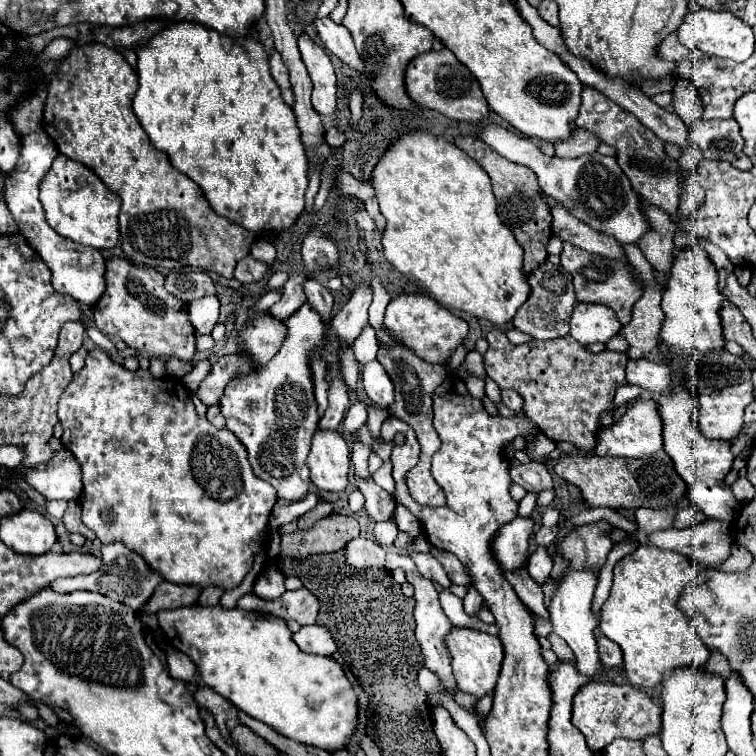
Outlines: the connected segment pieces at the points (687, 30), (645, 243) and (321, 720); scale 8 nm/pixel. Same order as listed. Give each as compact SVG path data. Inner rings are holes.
M703 8L687 12L681 26L677 28L677 34L681 44L685 44L691 50L699 50L719 58L729 58L735 62L745 62L753 54L753 44L755 44L753 30L747 24L743 24L737 16L733 16L731 12L715 12Z
M641 200L641 202L643 202L645 216L649 218L649 224L651 224L651 232L647 232L647 236L643 236L637 242L637 246L641 248L643 256L649 260L653 270L669 276L669 270L673 264L673 254L675 254L673 234L677 228L671 222L671 218L667 214L663 214L659 208L649 206L645 200Z
M183 606L159 612L157 616L163 632L175 632L175 648L195 660L201 672L201 684L215 688L215 692L231 700L245 714L265 722L295 742L323 748L327 752L337 752L351 744L359 724L359 698L351 682L345 678L337 660L299 650L283 618L269 614L245 614L239 608L225 610L221 606Z

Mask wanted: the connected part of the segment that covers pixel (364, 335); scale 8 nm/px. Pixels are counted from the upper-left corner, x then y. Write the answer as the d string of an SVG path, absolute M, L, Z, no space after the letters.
M365 326L361 330L361 334L353 342L353 352L357 356L357 362L365 364L365 362L371 362L373 358L377 358L377 348L379 346L377 346L377 338L375 338L373 326Z

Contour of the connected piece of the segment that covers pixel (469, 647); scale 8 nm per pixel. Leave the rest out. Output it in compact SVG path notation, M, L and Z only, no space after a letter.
M451 628L447 636L447 648L453 658L451 666L453 666L453 676L457 680L459 690L477 696L477 700L481 700L487 694L493 694L501 672L501 662L503 662L503 644L497 636L491 636L487 632L473 630L473 628Z

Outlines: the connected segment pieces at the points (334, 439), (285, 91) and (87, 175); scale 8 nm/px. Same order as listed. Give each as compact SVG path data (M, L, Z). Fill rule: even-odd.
M315 432L313 442L311 442L311 452L307 458L307 466L311 470L311 482L321 488L321 490L329 490L329 492L339 492L345 490L349 484L349 458L351 450L345 442L345 438L339 432Z
M273 52L269 56L269 64L271 64L271 76L279 84L285 104L287 106L293 106L295 104L295 96L293 96L293 90L291 90L291 82L289 82L289 76L287 76L287 68L285 68L283 60L279 60L279 54L277 52Z
M59 154L51 170L41 180L41 202L45 208L47 222L63 238L97 250L109 250L117 244L117 216L121 210L121 200L117 194L107 190L107 186L95 176L93 170L87 170L83 164Z

